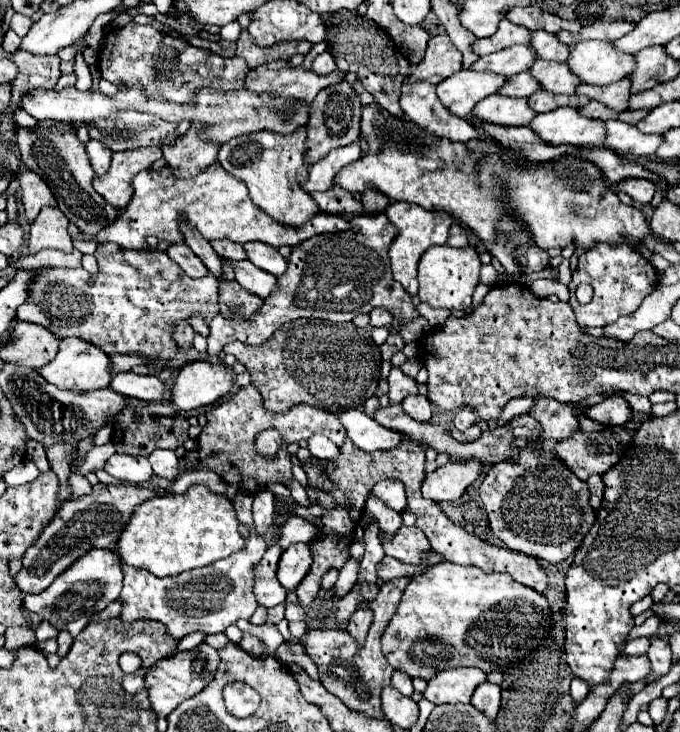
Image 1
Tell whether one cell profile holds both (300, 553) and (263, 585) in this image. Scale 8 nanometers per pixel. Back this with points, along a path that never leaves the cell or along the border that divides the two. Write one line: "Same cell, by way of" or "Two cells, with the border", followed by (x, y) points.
Two cells, with the border (283, 551), (282, 555), (280, 556), (280, 561), (278, 562), (276, 576), (278, 582), (287, 591)

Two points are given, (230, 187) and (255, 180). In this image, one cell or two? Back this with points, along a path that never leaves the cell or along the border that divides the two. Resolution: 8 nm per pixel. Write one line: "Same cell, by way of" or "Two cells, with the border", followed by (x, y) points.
Two cells, with the border (218, 162), (224, 170), (227, 170), (232, 176), (238, 177), (242, 182), (246, 183), (250, 198), (252, 198), (254, 204), (271, 217)

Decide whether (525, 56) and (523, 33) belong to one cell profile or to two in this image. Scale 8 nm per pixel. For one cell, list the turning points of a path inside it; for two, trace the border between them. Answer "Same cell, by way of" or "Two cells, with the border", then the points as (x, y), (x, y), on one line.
Two cells, with the border (479, 57), (499, 52), (500, 50), (504, 50), (504, 48), (510, 48), (510, 46), (526, 45), (530, 43)

